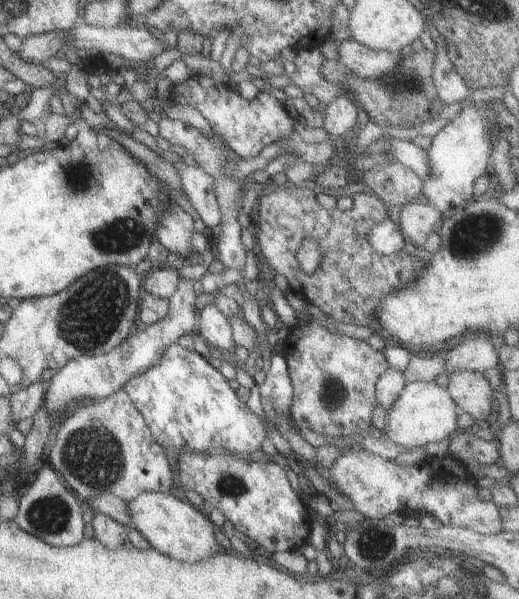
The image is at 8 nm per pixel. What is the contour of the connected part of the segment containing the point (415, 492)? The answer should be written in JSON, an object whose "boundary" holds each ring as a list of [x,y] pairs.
{"boundary":[[[355,446],[344,451],[329,469],[330,483],[352,503],[353,511],[367,519],[383,520],[392,513],[408,518],[411,513],[422,513],[435,517],[444,526],[472,529],[482,534],[498,534],[502,530],[499,508],[493,501],[478,498],[475,477],[461,460],[449,454],[418,463],[398,463],[394,458],[387,459]]]}

